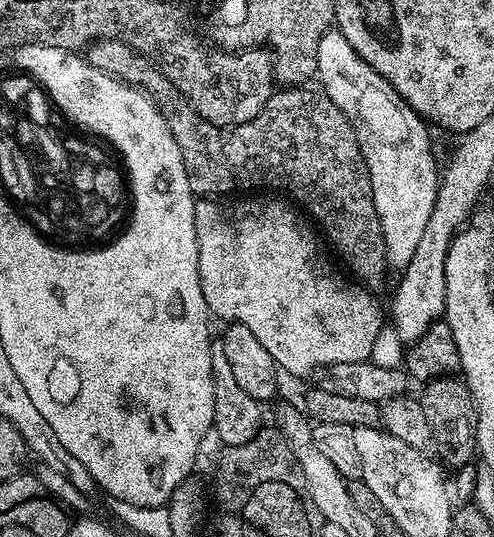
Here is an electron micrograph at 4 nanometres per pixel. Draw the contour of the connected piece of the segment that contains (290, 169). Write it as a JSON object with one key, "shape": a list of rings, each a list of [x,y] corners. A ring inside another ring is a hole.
{"shape":[[[94,40],[86,49],[86,58],[104,72],[117,76],[125,84],[143,88],[151,96],[162,118],[166,118],[166,126],[170,126],[170,134],[174,134],[174,142],[178,142],[178,150],[186,166],[188,181],[197,197],[208,198],[213,194],[227,193],[224,191],[227,190],[228,184],[234,183],[235,180],[240,184],[256,184],[259,180],[264,184],[285,184],[292,191],[291,199],[297,205],[304,204],[303,211],[315,221],[326,240],[328,235],[327,243],[329,245],[332,243],[336,247],[335,255],[337,257],[340,255],[348,263],[349,270],[353,272],[351,275],[357,281],[380,280],[384,276],[384,271],[389,271],[387,248],[384,245],[382,226],[379,224],[374,194],[371,190],[370,174],[363,160],[362,150],[359,149],[355,132],[346,114],[342,114],[342,110],[338,110],[338,106],[334,106],[332,99],[319,87],[281,87],[273,91],[264,107],[266,120],[260,120],[255,116],[250,118],[250,122],[242,122],[241,125],[220,127],[206,122],[206,118],[201,116],[197,120],[192,120],[190,112],[184,114],[182,108],[178,106],[178,95],[172,96],[176,89],[174,82],[170,82],[166,74],[162,74],[158,65],[152,63],[147,56],[135,52],[126,42]]]}

